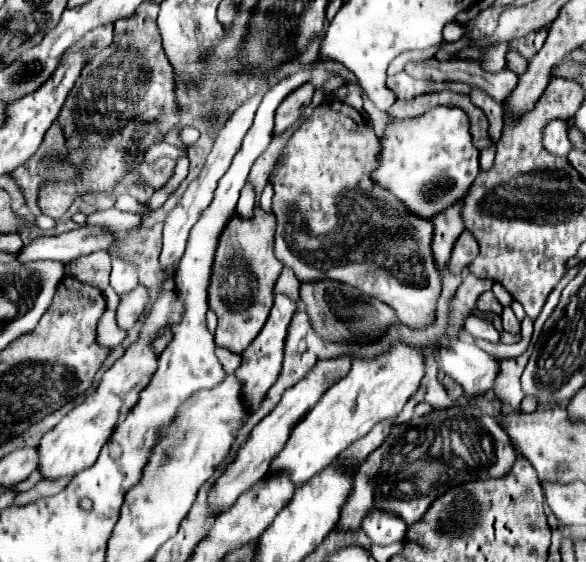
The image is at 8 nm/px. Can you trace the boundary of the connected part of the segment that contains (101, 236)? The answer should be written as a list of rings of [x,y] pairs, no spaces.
[[[80,226],[74,232],[64,232],[58,236],[40,236],[34,238],[28,246],[18,252],[20,262],[30,260],[60,260],[70,262],[76,256],[84,256],[102,248],[108,248],[112,234],[100,228]]]

